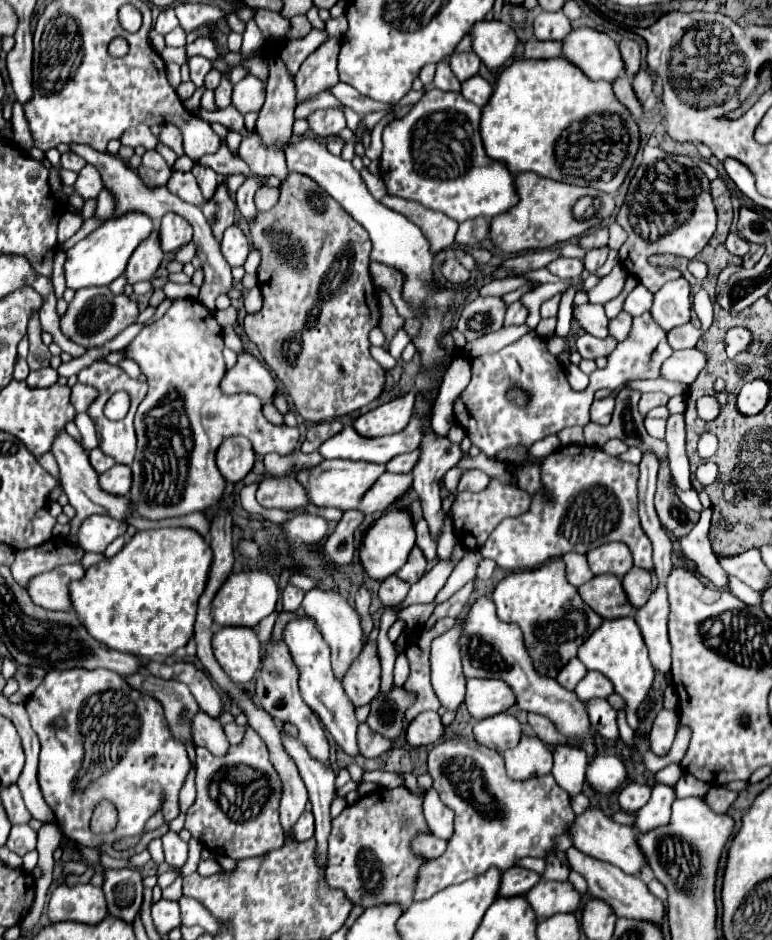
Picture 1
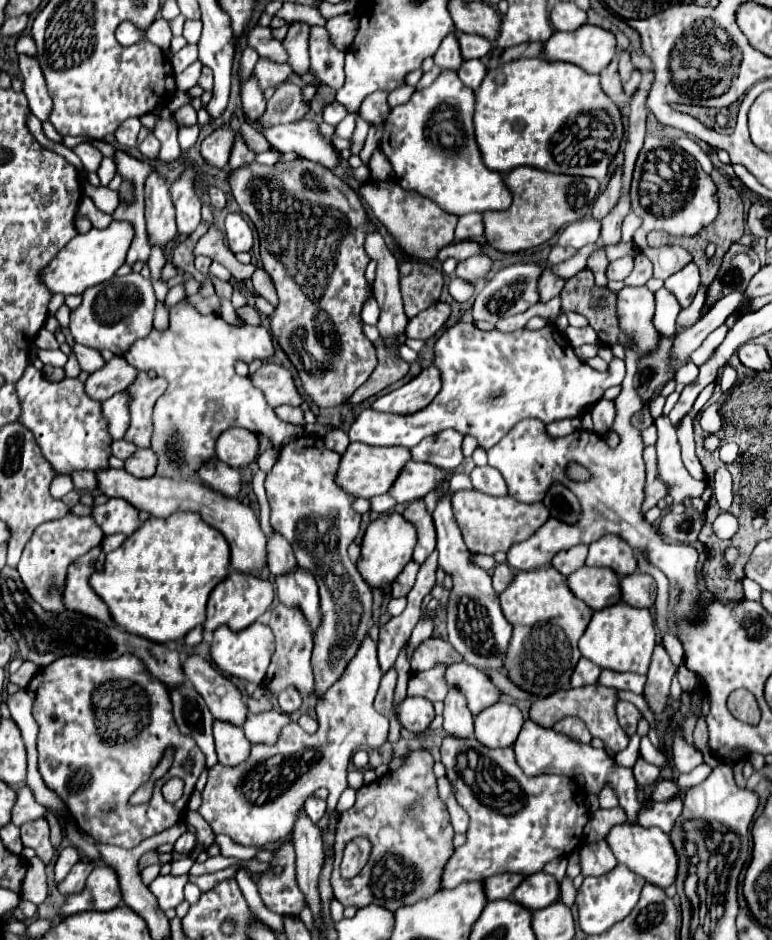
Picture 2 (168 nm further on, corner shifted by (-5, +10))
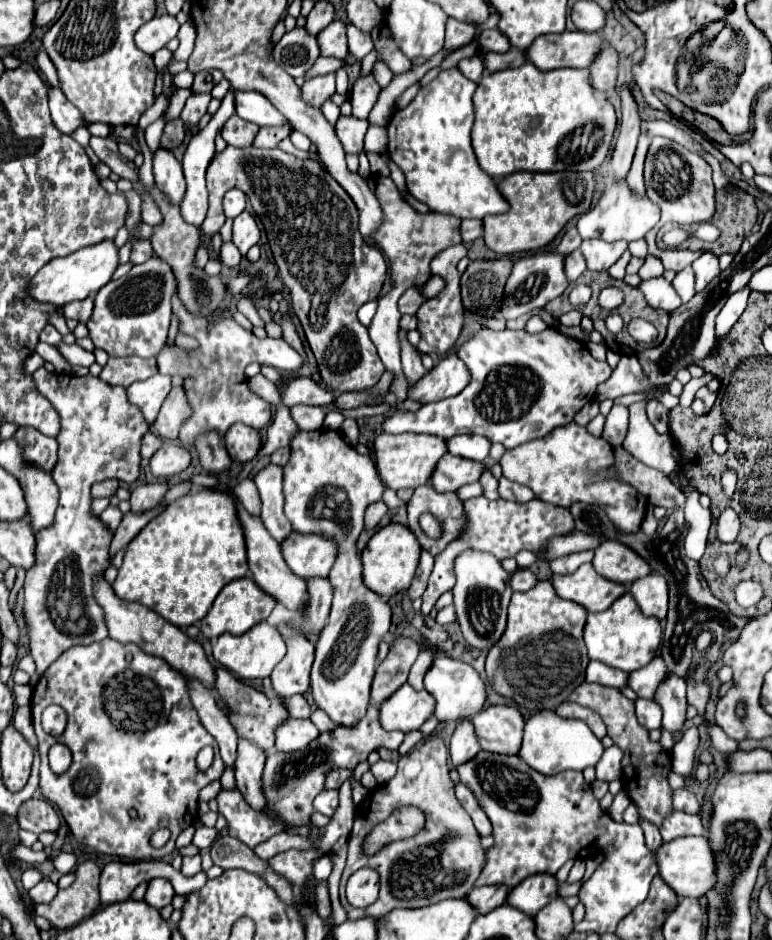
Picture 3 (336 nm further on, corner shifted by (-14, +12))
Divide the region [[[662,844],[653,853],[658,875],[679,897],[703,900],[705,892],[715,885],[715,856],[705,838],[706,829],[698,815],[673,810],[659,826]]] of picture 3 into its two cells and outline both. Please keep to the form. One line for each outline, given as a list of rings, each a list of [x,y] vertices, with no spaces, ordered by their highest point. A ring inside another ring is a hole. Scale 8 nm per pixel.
[[[673,810],[659,826],[659,832],[663,841],[669,841],[680,836],[705,835],[706,829],[698,815]]]
[[[705,835],[680,836],[674,840],[663,841],[653,853],[658,875],[679,897],[703,900],[705,892],[715,885],[715,856],[709,848]]]

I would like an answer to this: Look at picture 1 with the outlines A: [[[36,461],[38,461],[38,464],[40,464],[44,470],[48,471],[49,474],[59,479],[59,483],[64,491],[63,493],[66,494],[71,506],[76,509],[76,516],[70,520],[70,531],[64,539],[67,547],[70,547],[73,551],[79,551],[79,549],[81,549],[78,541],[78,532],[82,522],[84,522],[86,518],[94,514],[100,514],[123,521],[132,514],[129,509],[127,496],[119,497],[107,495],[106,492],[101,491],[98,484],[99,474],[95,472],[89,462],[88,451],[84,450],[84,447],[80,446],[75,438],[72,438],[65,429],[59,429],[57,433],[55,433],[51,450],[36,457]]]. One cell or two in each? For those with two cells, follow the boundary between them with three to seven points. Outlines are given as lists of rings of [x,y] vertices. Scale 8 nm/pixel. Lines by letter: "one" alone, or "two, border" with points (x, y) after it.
A: two, border (48, 452), (53, 456), (57, 464), (59, 478)

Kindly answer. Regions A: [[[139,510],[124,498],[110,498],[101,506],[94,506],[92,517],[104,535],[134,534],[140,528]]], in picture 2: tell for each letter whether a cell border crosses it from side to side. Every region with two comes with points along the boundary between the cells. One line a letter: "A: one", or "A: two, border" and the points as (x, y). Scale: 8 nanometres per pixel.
A: one

